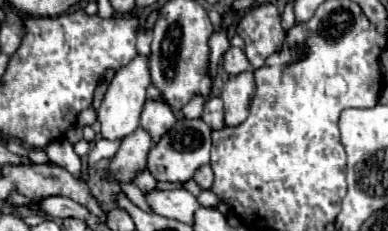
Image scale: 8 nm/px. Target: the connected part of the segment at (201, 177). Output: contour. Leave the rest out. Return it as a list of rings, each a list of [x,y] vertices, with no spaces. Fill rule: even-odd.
[[[202,166],[196,174],[194,174],[194,182],[200,186],[200,188],[210,188],[212,182],[214,182],[214,172],[210,166]]]

